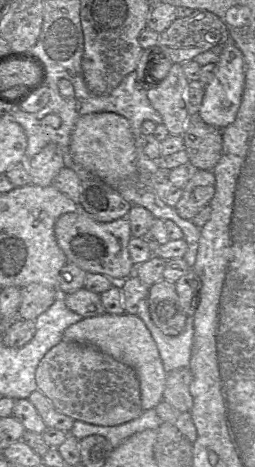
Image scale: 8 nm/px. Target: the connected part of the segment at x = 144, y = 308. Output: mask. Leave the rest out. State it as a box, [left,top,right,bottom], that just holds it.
[136,301,194,373]

